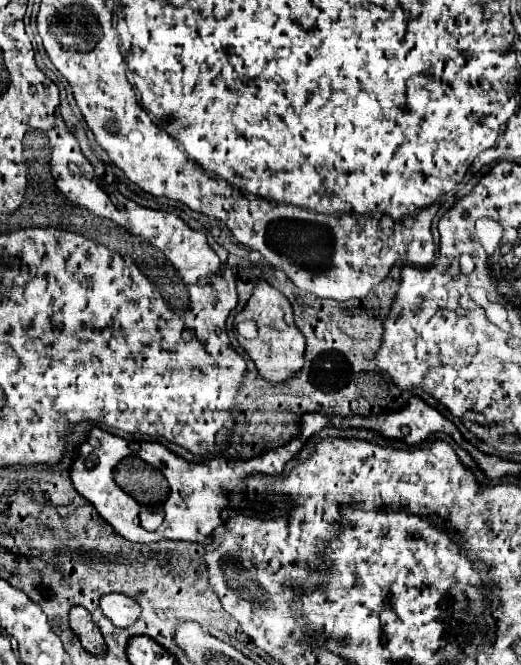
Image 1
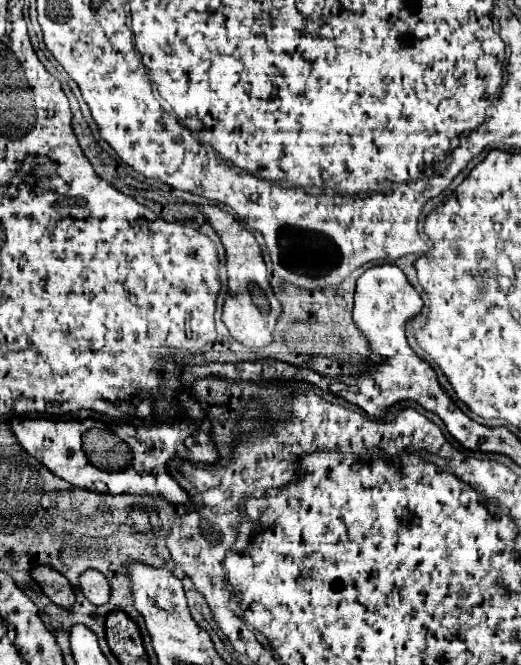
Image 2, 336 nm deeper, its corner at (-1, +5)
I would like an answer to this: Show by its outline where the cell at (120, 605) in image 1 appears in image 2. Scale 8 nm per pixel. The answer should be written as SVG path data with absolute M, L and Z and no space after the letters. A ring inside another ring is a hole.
M86 569L80 575L80 583L78 583L80 591L84 593L84 597L94 603L94 605L104 605L108 603L108 595L110 595L110 587L108 587L108 579L104 579L104 575L96 569Z

